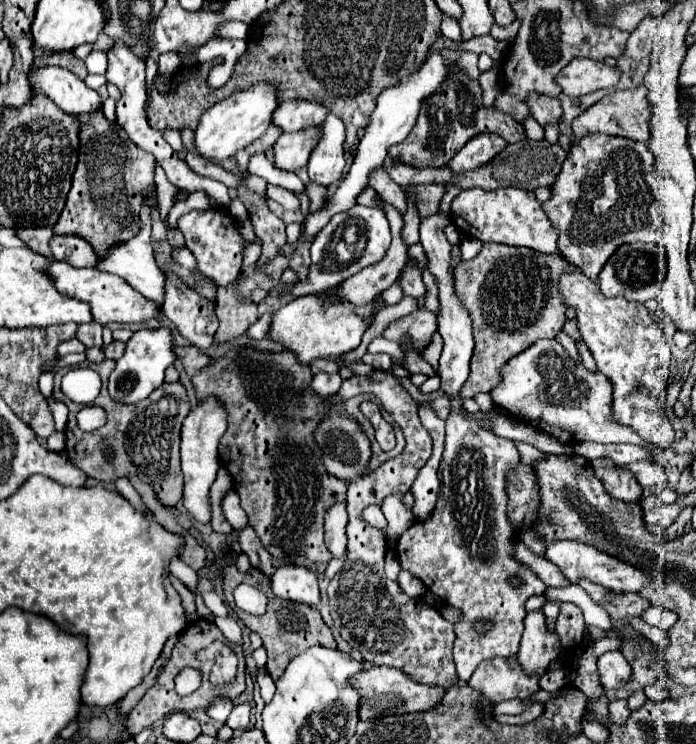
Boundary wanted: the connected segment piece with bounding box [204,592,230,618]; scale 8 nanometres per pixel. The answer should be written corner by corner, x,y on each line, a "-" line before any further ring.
216,592
206,594
206,596
204,596
204,602
206,602
206,606
208,606
208,608
218,616
218,618
228,618
228,616
230,616
226,604
222,602
222,598
220,598

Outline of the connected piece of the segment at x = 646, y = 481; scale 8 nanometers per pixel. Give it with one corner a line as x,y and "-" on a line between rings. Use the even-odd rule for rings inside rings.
638,462
638,464
632,464
632,466
624,466
624,468
630,468
636,474
636,480
640,482
642,488
666,484
666,472
656,462

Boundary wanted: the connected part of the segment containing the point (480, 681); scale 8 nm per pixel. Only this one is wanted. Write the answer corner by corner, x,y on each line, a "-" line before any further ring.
516,656
484,660
468,680
468,686
476,688
492,706
514,700
528,698
538,690
540,676
526,676
518,668

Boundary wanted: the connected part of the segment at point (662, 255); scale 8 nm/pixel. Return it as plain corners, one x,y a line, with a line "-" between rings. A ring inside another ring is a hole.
634,242
634,244
624,244
620,246
610,260
604,264
598,284
600,292
604,296
622,296
630,302
644,304
650,298
656,298
660,292
660,284
666,278
666,250
658,244
644,244
644,242

